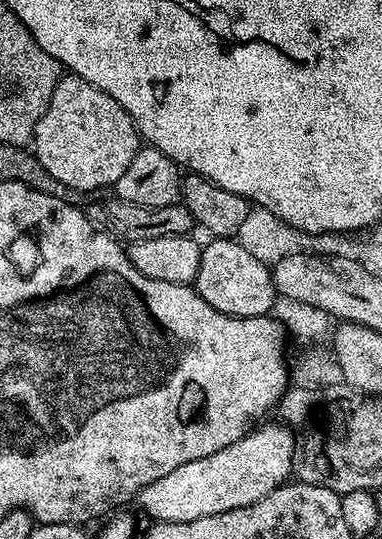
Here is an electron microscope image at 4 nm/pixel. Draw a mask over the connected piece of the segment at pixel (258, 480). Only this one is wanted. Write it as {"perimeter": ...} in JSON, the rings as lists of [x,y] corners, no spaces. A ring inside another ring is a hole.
{"perimeter":[[[283,422],[275,423],[261,423],[238,442],[226,446],[226,450],[206,454],[198,462],[186,462],[166,478],[150,482],[138,497],[141,510],[156,522],[194,522],[194,518],[210,518],[210,514],[222,514],[266,498],[291,477],[291,472],[293,475],[298,460],[298,436],[296,440],[292,433],[295,431]]]}

